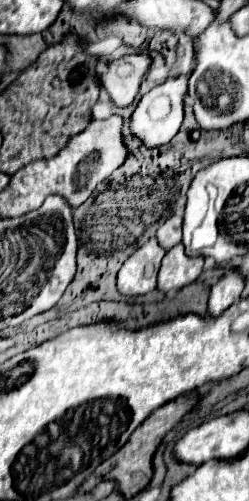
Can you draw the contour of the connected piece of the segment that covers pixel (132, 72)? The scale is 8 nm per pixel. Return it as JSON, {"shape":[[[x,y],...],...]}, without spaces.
{"shape":[[[130,54],[108,64],[108,70],[100,74],[100,84],[108,90],[116,106],[130,106],[136,100],[150,64],[152,58],[148,54]]]}

